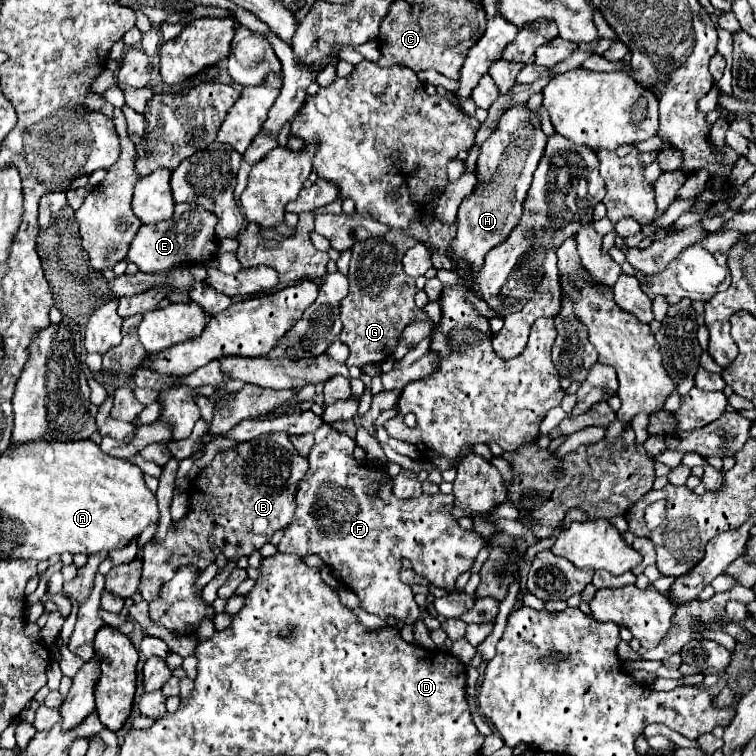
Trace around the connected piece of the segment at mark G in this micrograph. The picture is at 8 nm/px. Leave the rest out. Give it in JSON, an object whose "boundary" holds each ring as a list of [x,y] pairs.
{"boundary":[[[391,230],[385,236],[369,238],[353,246],[351,266],[349,266],[349,294],[341,302],[341,322],[343,330],[339,340],[349,346],[347,366],[379,364],[393,354],[397,340],[403,328],[413,320],[429,320],[423,310],[415,304],[415,278],[403,272],[403,254],[407,248],[415,246],[417,240],[411,240],[405,232]]]}

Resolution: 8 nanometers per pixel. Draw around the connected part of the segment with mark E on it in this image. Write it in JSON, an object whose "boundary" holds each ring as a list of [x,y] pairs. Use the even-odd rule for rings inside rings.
{"boundary":[[[177,204],[171,220],[139,228],[135,240],[131,242],[127,260],[135,262],[137,268],[145,274],[159,274],[183,264],[207,264],[217,256],[219,248],[219,240],[215,236],[217,222],[219,218],[215,218],[213,212],[207,212],[205,208],[199,208],[199,204]]]}

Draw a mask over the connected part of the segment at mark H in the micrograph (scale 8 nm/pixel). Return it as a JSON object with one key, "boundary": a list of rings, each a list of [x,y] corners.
{"boundary":[[[525,106],[509,108],[491,138],[483,142],[475,170],[479,184],[459,208],[455,222],[457,236],[455,244],[451,244],[455,256],[459,256],[459,260],[467,260],[467,268],[463,268],[461,272],[463,276],[475,276],[475,272],[483,268],[487,252],[505,242],[519,222],[521,206],[527,196],[527,188],[531,186],[531,176],[539,164],[539,158],[543,156],[545,142],[547,136],[541,130],[537,112],[531,112]]]}

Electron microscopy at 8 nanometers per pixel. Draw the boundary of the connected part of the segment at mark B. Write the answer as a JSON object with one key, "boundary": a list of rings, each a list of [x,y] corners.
{"boundary":[[[265,434],[241,442],[237,450],[217,454],[211,466],[193,480],[189,516],[177,522],[177,532],[171,530],[161,544],[145,544],[139,582],[143,600],[155,600],[159,588],[171,580],[179,564],[195,564],[199,570],[205,570],[215,562],[211,544],[217,544],[227,560],[237,560],[259,550],[277,530],[287,528],[295,514],[297,484],[307,468],[307,458],[301,458],[295,452],[287,434]]]}

